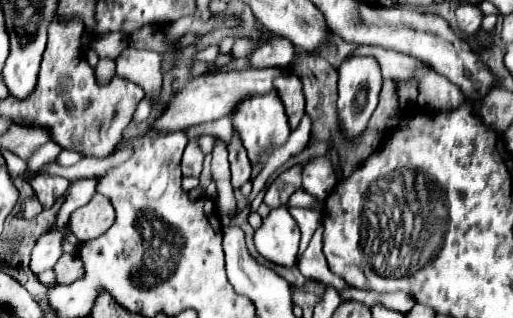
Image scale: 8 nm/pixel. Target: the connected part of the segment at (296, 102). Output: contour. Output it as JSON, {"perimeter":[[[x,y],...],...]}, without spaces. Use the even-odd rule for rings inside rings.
{"perimeter":[[[291,74],[291,78],[277,78],[275,80],[275,90],[285,106],[285,114],[289,118],[291,130],[295,130],[305,114],[305,96],[303,96],[303,86],[299,78]]]}

